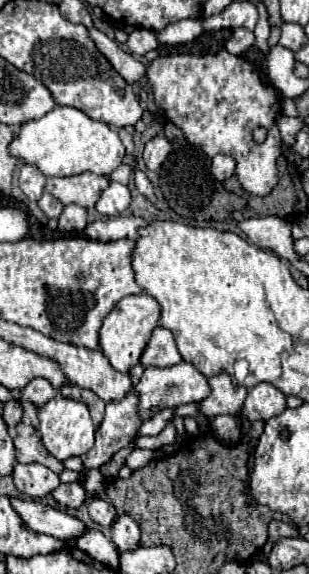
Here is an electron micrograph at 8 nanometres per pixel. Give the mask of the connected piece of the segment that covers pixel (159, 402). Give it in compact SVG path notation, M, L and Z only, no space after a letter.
M181 361L179 365L173 365L173 367L147 367L143 371L141 381L135 385L135 391L139 395L137 411L139 411L141 421L149 421L153 415L161 413L163 409L173 409L183 403L197 403L211 393L205 375L199 373L193 365L189 365L185 361Z

